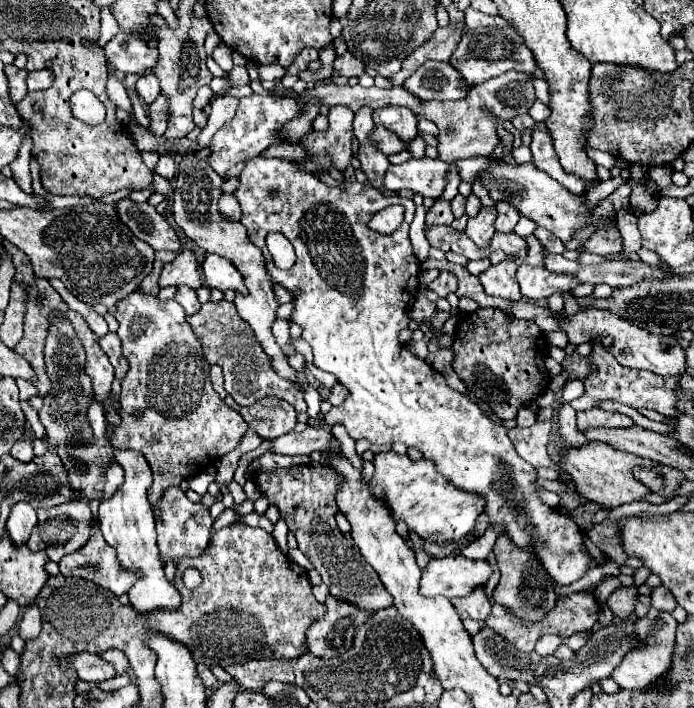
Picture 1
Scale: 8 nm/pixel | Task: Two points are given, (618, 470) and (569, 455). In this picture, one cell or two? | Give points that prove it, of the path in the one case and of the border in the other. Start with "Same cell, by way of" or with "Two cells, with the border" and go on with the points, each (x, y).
Same cell, by way of (595, 465)

